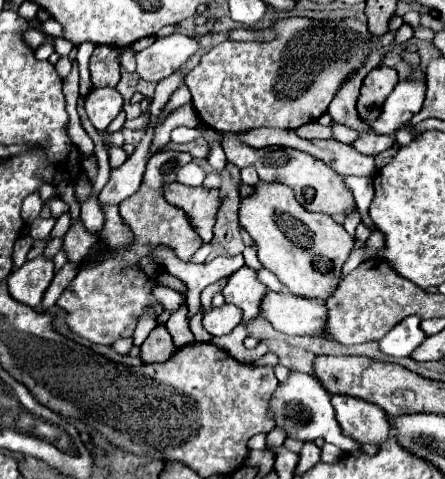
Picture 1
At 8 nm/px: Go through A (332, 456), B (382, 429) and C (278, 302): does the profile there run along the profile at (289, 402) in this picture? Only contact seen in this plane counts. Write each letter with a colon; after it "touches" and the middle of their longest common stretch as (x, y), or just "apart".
A: touches (336, 446)
B: touches (339, 424)
C: apart

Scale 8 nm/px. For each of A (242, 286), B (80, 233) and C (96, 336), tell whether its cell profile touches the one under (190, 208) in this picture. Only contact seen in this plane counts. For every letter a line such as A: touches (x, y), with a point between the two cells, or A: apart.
A: apart
B: apart
C: touches (182, 210)

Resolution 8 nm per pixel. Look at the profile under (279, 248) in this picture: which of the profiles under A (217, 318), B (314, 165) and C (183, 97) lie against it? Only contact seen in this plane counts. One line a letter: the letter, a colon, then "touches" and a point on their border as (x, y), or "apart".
A: apart
B: touches (295, 197)
C: apart

